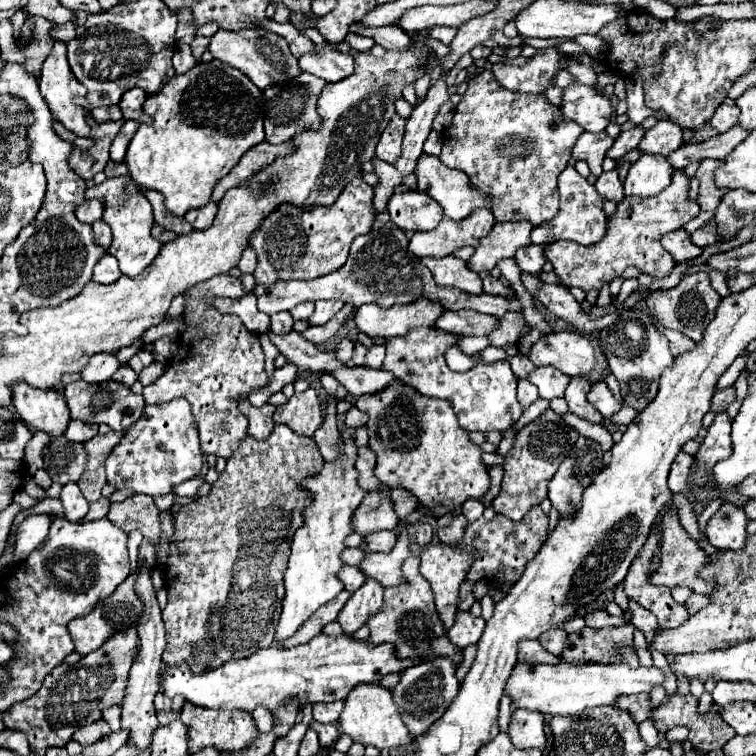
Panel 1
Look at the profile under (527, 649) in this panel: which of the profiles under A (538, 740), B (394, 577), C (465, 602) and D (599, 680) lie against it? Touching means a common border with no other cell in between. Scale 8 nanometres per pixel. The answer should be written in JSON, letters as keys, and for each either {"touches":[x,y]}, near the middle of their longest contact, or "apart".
{"A":"apart","B":"apart","C":"apart","D":{"touches":[538,663]}}

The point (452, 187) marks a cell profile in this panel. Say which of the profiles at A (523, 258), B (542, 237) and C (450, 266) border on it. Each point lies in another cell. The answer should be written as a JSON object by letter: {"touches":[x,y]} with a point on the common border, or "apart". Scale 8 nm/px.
{"A":"apart","B":"apart","C":"apart"}

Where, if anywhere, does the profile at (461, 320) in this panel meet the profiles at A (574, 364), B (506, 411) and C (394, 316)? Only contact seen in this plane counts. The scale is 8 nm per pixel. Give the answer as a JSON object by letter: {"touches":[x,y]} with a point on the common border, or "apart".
{"A":"apart","B":{"touches":[446,330]},"C":{"touches":[439,318]}}

